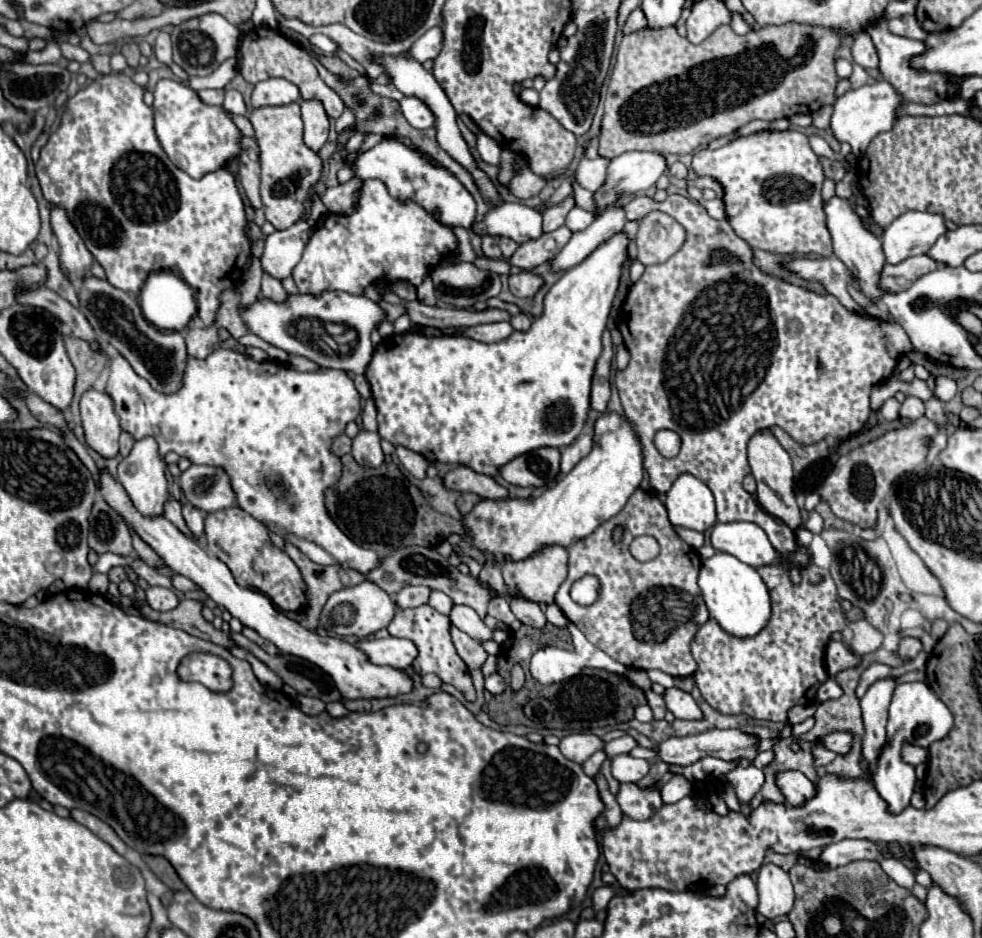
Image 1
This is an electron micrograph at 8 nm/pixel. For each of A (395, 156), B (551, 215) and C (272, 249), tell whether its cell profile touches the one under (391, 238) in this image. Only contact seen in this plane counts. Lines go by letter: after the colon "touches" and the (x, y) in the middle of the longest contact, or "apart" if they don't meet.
A: touches (397, 197)
B: apart
C: touches (306, 244)

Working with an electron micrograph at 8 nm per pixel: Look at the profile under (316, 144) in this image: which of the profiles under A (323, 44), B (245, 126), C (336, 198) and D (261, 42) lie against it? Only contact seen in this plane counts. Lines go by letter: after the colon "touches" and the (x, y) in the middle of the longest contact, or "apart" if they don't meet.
A: apart
B: apart
C: apart
D: touches (320, 103)

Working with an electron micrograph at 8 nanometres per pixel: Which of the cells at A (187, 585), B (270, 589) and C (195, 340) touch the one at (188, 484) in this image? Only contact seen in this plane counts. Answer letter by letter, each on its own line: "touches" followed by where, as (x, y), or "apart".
A: apart
B: touches (222, 509)
C: apart

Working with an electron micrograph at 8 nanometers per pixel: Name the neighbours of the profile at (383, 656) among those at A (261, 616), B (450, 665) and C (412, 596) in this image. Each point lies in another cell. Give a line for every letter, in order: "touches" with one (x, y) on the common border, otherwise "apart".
A: touches (375, 663)
B: touches (412, 643)
C: apart

